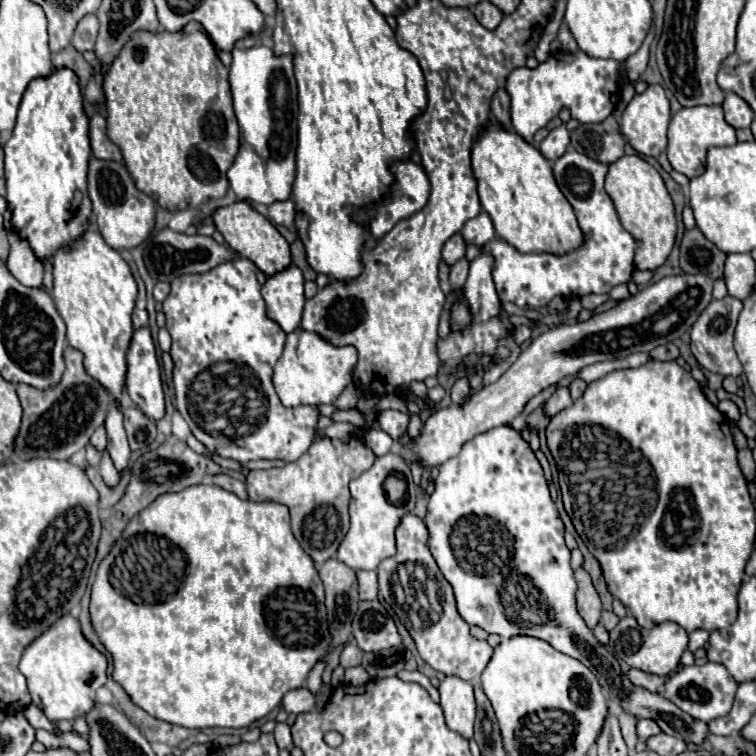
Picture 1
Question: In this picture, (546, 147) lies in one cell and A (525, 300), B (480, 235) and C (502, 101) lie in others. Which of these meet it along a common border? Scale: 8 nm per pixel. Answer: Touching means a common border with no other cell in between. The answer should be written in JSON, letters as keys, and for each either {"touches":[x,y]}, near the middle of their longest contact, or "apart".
{"A":{"touches":[561,155]},"B":"apart","C":"apart"}

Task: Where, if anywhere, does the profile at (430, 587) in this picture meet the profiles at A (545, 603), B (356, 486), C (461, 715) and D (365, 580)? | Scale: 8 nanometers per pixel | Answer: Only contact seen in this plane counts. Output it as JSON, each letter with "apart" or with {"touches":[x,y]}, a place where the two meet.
{"A":{"touches":[444,576]},"B":{"touches":[396,540]},"C":{"touches":[459,678]},"D":{"touches":[378,582]}}

